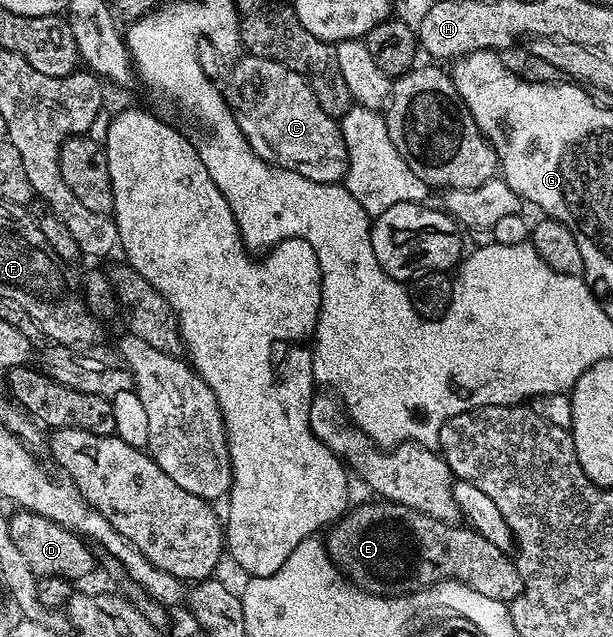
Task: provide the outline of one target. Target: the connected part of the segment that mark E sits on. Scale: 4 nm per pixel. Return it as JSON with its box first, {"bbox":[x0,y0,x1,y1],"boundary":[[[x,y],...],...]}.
{"bbox":[326,499,524,603],"boundary":[[[371,499],[365,505],[349,508],[348,512],[327,530],[326,544],[332,561],[340,572],[347,575],[352,584],[370,593],[386,597],[398,597],[412,593],[412,581],[420,583],[454,580],[461,581],[466,587],[494,599],[511,603],[519,595],[524,584],[516,570],[516,562],[507,552],[484,539],[471,527],[460,523],[439,521],[422,511],[414,511],[405,505],[383,499]]]}

